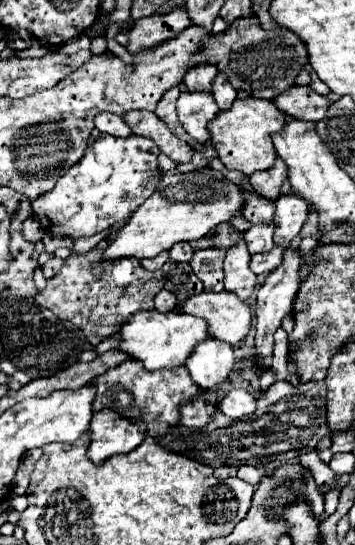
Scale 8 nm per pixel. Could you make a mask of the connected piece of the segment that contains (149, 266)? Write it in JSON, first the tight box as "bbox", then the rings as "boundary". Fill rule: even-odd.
{"bbox":[140,252,168,272],"boundary":[[[168,252],[158,254],[156,258],[144,258],[144,260],[140,260],[140,264],[142,264],[142,268],[144,268],[144,270],[154,272],[154,270],[160,270],[160,268],[162,268],[162,264],[164,264],[166,260],[168,260]]]}

